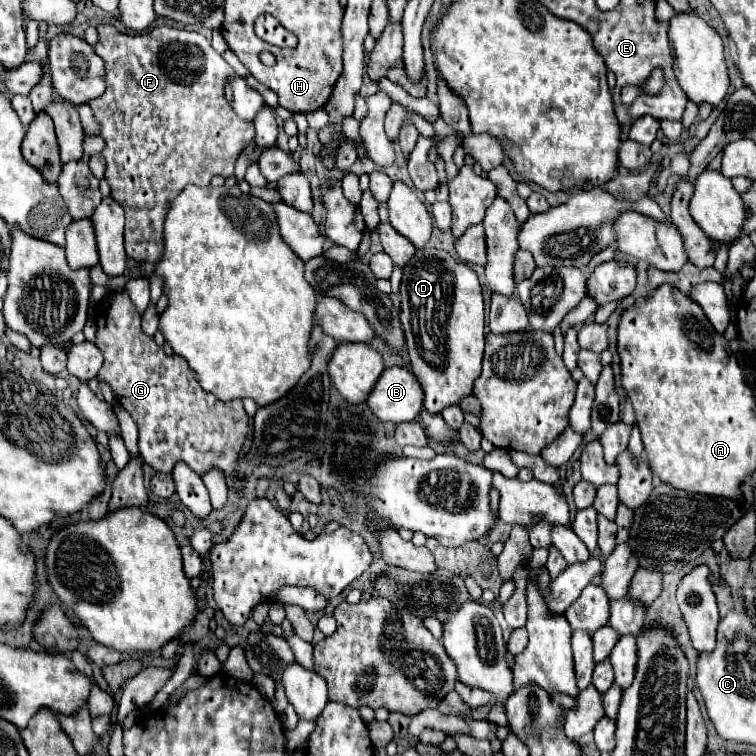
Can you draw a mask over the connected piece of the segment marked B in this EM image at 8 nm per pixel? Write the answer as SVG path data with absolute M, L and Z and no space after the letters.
M390 367L376 381L366 405L380 421L402 423L412 421L420 413L422 399L424 393L416 375L404 367Z

